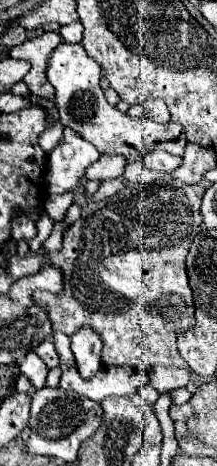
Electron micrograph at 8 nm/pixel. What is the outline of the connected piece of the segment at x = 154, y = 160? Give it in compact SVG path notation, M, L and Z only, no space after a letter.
M155 150L155 152L149 152L149 156L145 158L145 164L149 170L157 170L157 172L173 172L179 164L181 164L181 158L177 156L171 156L163 150Z

